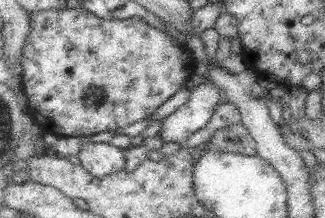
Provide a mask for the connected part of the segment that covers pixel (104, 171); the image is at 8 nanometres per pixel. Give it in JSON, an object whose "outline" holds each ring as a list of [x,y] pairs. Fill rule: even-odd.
{"outline":[[[96,141],[87,143],[78,155],[81,165],[96,177],[106,177],[121,172],[127,167],[126,150],[114,147],[110,143]]]}

